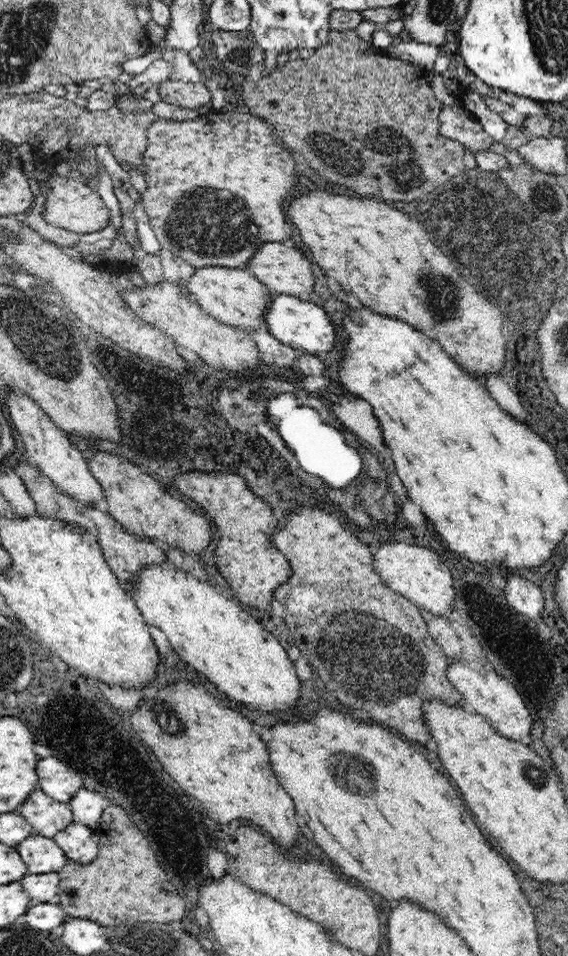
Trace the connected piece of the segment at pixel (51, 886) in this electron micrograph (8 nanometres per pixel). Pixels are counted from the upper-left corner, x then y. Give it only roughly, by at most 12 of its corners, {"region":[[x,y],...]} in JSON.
{"region":[[57,872],[27,873],[21,883],[32,903],[59,904]]}

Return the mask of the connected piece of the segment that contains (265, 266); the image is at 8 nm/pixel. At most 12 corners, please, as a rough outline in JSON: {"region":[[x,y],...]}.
{"region":[[284,242],[262,244],[246,269],[273,295],[314,290],[310,260]]}

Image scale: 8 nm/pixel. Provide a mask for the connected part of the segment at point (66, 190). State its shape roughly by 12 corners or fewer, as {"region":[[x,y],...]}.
{"region":[[74,175],[48,178],[42,217],[80,236],[108,226],[98,191]]}

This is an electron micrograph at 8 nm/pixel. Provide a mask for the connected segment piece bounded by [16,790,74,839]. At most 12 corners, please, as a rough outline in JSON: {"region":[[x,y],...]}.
{"region":[[40,790],[22,814],[36,834],[51,839],[74,821],[68,803]]}

